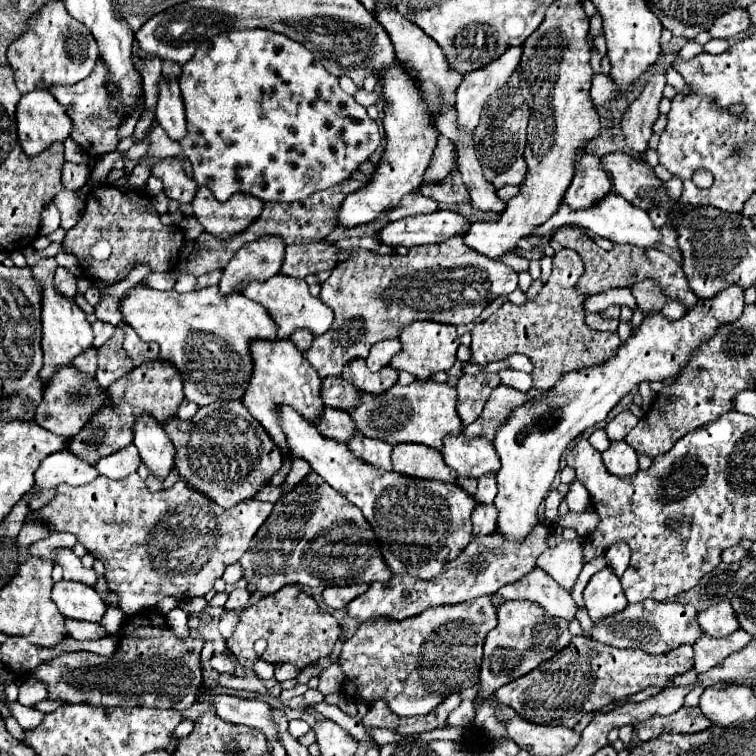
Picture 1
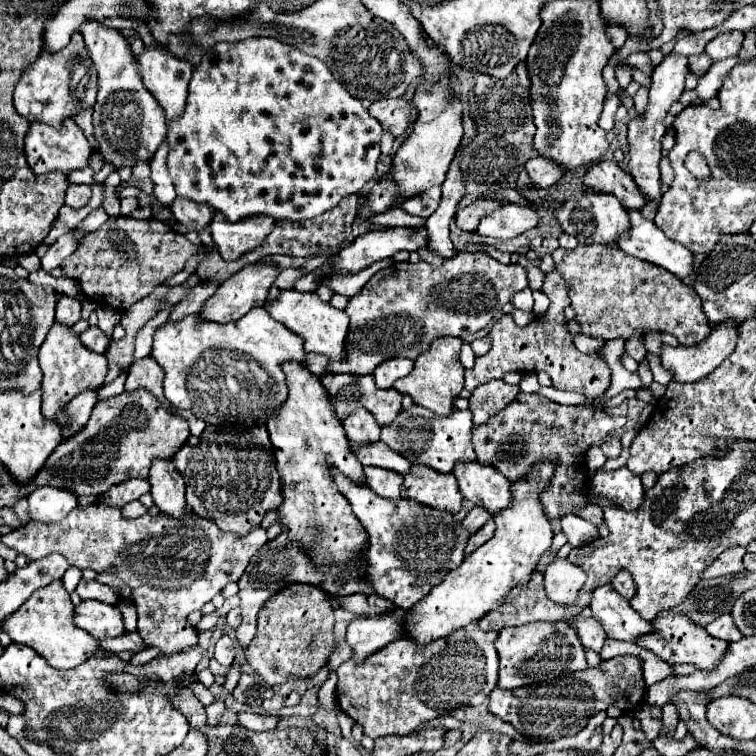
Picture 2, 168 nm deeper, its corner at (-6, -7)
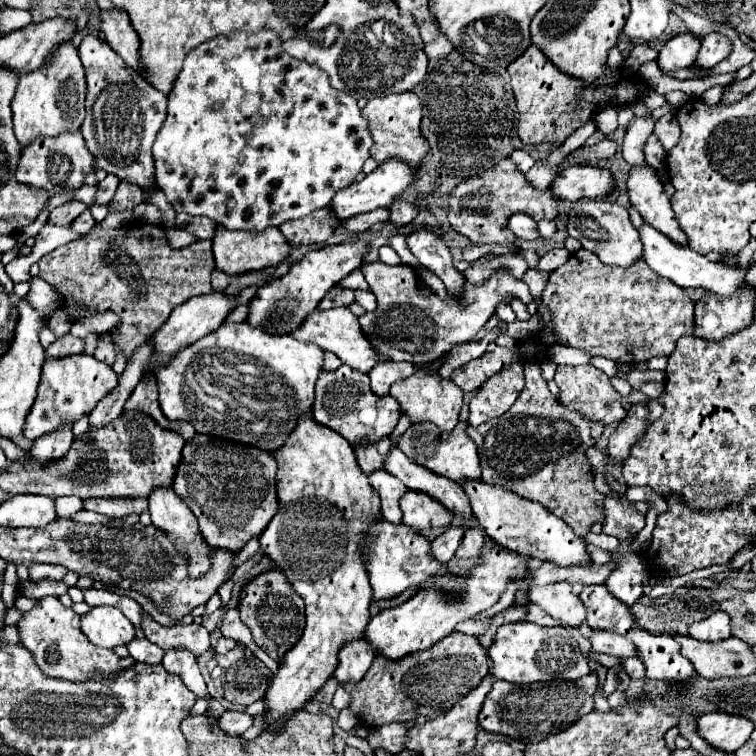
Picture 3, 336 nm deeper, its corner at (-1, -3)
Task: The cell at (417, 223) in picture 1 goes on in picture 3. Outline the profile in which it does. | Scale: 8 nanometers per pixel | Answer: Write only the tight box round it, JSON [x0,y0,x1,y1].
[247,240,367,336]

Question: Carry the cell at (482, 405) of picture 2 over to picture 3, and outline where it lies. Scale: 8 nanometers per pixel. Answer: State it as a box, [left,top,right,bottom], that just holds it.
[469,360,525,426]

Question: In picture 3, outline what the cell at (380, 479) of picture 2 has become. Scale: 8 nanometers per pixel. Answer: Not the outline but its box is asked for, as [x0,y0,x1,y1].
[369,470,407,524]

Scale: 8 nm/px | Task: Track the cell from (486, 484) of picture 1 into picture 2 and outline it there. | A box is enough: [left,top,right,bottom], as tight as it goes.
[464,506,492,534]

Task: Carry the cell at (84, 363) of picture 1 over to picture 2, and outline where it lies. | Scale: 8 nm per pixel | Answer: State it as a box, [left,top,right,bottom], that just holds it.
[62,388,98,438]

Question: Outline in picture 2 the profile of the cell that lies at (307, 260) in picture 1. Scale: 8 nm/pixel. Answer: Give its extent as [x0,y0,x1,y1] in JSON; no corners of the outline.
[268,268,304,300]

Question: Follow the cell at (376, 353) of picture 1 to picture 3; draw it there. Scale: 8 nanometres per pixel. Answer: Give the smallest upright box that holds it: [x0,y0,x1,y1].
[369,362,415,396]

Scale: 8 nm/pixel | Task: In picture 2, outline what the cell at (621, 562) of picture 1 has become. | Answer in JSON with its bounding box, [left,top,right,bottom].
[612,570,634,600]

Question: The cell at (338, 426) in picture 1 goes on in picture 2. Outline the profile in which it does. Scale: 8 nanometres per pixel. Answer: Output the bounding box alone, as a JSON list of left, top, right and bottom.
[350,442,410,474]

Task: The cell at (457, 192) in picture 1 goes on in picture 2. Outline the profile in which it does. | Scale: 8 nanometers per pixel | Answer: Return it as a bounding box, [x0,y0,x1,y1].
[454,198,500,230]

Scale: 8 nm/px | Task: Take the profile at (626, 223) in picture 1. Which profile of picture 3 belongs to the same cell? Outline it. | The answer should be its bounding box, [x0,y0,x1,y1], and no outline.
[639,224,747,298]

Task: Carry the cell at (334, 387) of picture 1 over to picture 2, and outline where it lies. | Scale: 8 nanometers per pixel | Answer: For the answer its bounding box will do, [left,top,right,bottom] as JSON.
[342,408,380,444]

